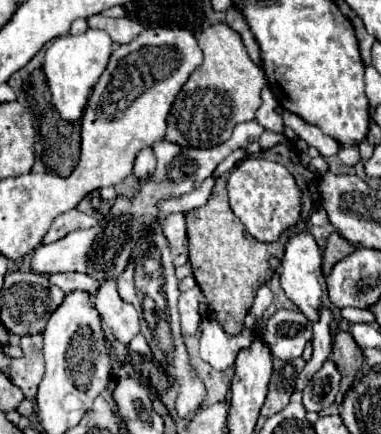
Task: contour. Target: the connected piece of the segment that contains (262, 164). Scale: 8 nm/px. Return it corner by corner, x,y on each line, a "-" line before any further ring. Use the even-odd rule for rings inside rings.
245,158
229,176
229,204
233,214
243,222
247,232
259,242
275,242
281,232
295,228
301,220
303,192
295,184
291,172
265,158

